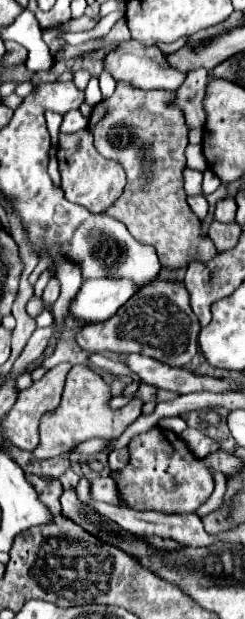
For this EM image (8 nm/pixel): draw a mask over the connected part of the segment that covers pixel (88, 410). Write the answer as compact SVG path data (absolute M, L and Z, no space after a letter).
M85 364L73 366L71 372L67 374L61 404L55 410L45 412L41 416L39 446L33 450L33 456L37 460L47 460L47 458L59 456L59 454L75 448L79 442L89 440L89 438L103 438L103 440L119 438L125 432L125 428L141 416L143 400L135 398L129 406L123 406L119 410L111 410L109 408L111 398L113 398L113 394L111 394L109 384L97 372L93 372Z

